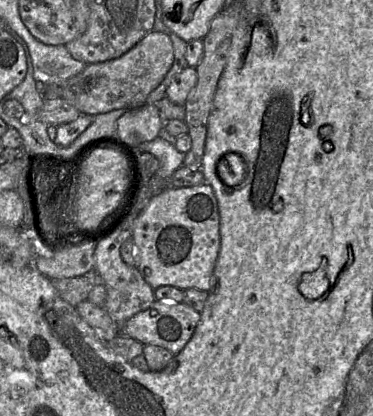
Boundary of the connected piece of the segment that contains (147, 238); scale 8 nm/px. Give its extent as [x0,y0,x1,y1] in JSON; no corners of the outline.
[132,182,220,292]

